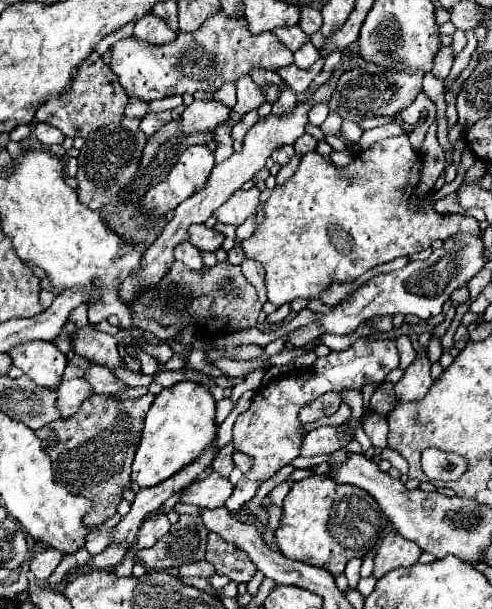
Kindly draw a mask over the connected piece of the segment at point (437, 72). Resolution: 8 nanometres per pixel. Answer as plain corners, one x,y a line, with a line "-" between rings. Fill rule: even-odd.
441,48
437,58
435,58
435,66
433,66
433,76
435,78
447,78
449,70
451,70
451,64
453,64
453,48

